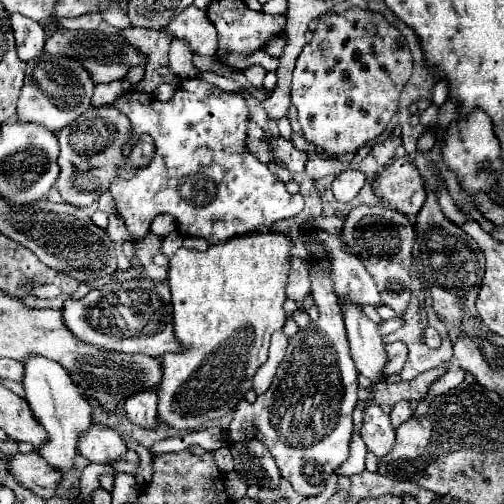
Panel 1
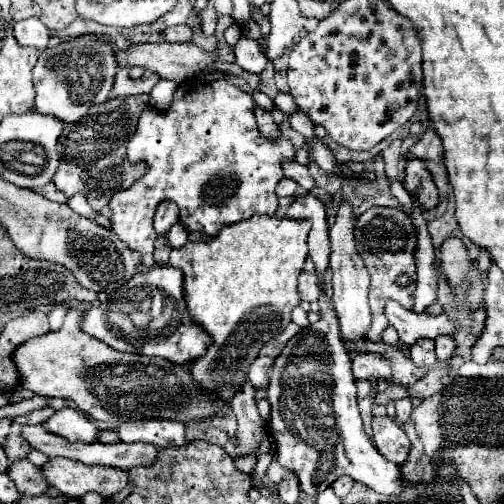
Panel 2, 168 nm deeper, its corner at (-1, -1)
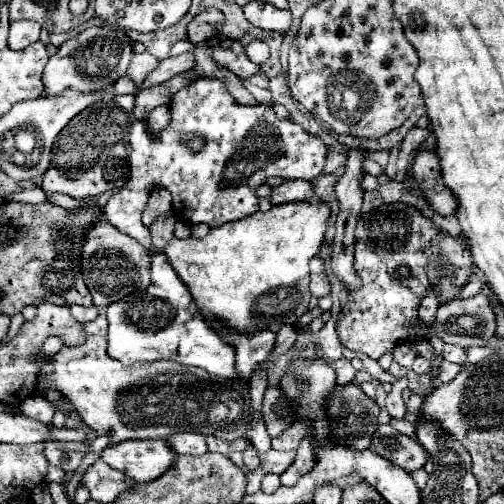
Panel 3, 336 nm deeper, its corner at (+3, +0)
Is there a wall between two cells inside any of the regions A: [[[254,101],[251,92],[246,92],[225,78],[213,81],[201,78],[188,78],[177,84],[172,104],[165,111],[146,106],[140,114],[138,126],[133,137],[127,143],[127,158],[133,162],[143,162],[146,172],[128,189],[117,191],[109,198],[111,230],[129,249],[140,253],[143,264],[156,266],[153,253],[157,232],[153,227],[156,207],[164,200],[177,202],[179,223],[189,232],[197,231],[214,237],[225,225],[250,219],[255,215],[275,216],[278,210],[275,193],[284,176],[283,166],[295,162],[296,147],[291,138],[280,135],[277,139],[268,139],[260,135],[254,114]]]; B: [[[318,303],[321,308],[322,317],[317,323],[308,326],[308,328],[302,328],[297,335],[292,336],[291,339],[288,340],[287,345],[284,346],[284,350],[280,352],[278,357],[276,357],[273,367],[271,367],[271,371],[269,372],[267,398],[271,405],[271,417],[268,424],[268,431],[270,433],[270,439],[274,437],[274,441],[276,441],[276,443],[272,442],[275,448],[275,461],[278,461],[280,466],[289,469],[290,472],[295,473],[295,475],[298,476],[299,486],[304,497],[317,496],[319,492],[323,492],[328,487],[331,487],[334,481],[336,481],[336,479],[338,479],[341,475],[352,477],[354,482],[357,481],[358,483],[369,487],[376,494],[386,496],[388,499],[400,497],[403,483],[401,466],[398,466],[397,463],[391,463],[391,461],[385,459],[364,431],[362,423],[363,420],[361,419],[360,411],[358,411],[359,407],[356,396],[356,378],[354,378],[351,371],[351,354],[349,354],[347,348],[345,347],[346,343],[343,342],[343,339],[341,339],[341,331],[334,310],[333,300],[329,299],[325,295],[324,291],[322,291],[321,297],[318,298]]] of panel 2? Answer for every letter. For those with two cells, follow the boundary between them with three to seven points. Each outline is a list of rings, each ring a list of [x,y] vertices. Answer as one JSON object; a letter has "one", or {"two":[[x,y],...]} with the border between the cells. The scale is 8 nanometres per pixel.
{"A":"one","B":"one"}

